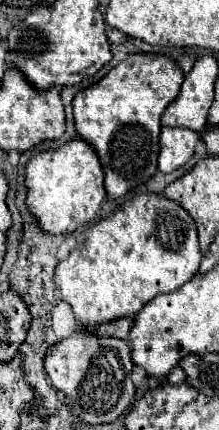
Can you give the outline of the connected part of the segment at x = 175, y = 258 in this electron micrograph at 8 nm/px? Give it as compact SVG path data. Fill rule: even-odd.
M144 193L126 201L112 217L106 217L86 229L82 243L68 255L68 259L58 263L54 283L60 291L60 299L72 307L78 325L96 327L122 317L134 317L156 295L180 289L198 273L200 259L198 235L190 215L170 199Z

